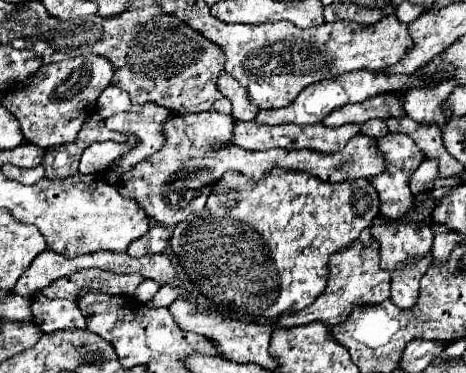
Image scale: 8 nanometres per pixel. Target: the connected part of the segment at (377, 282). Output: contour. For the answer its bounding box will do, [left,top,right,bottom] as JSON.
[272,239,390,329]

